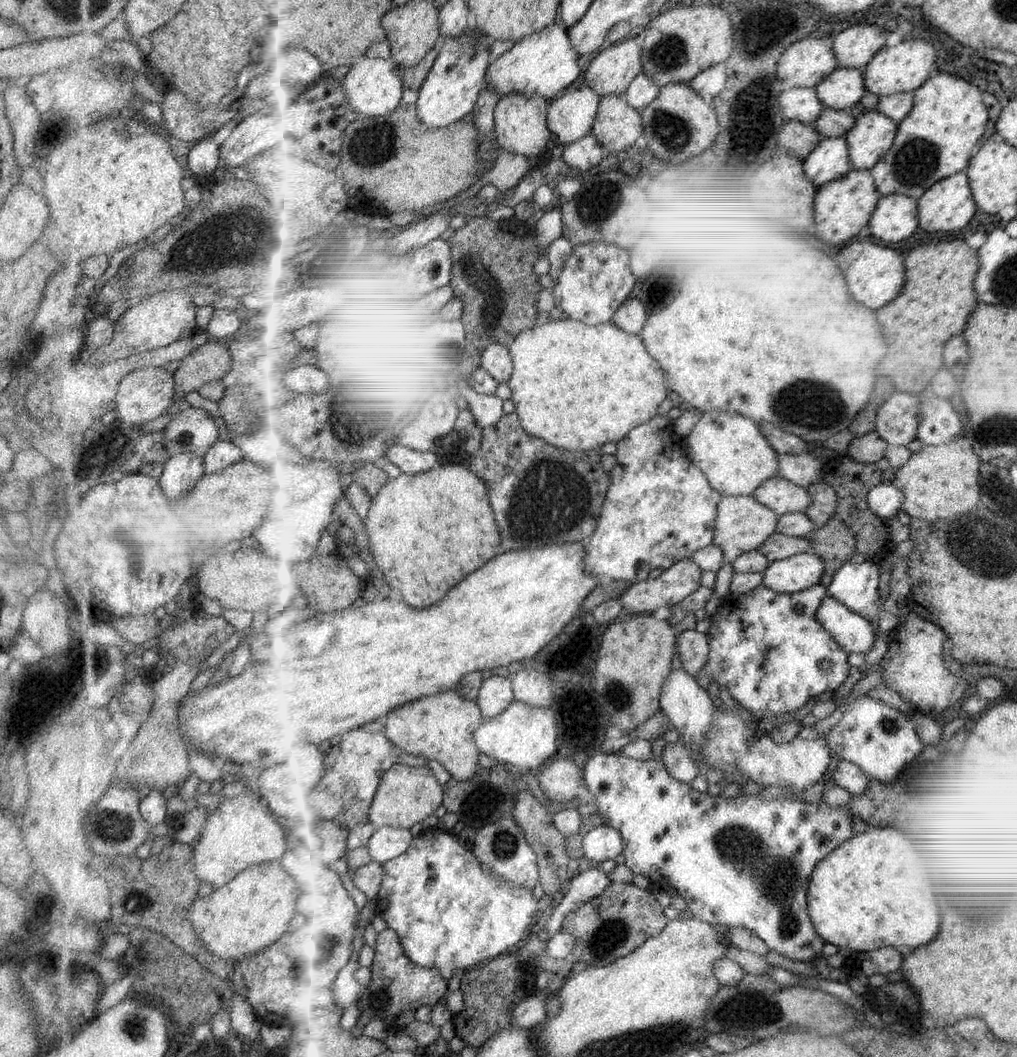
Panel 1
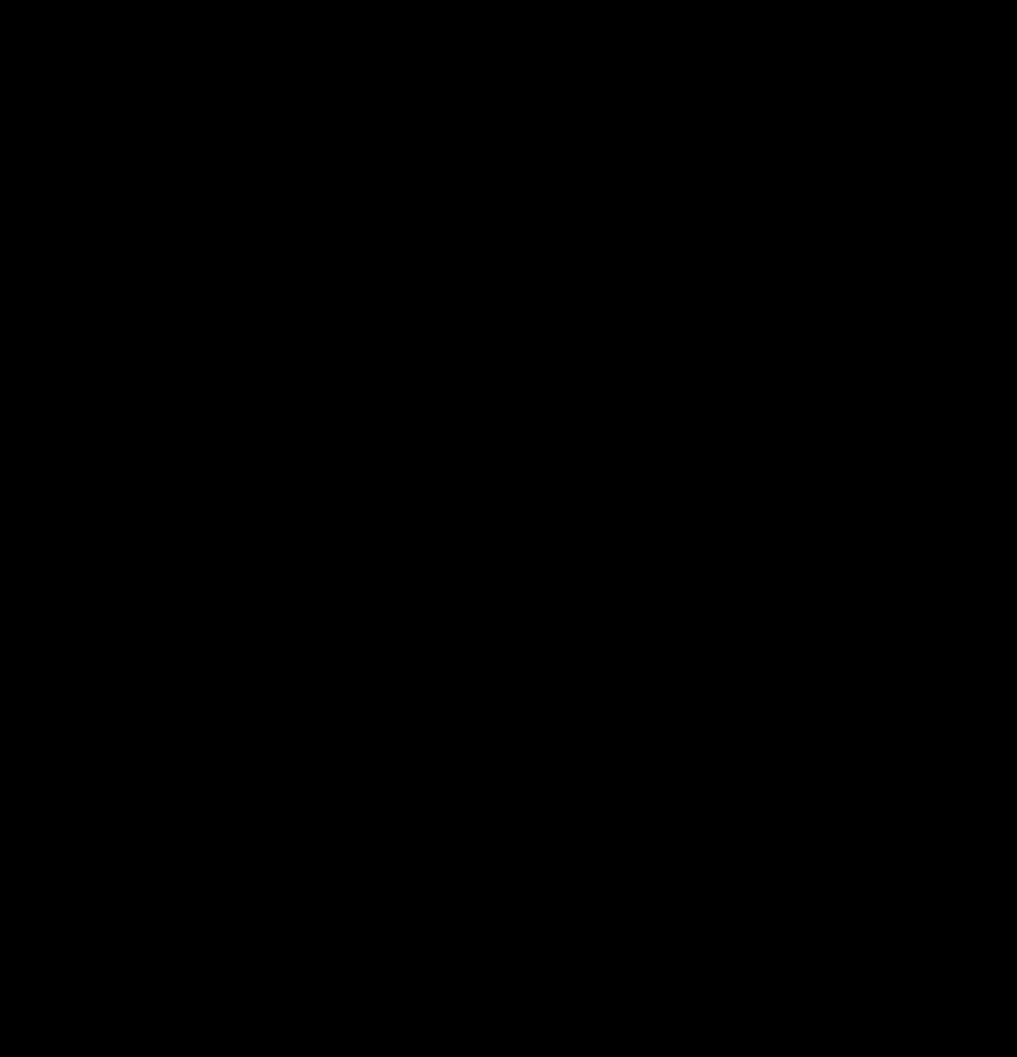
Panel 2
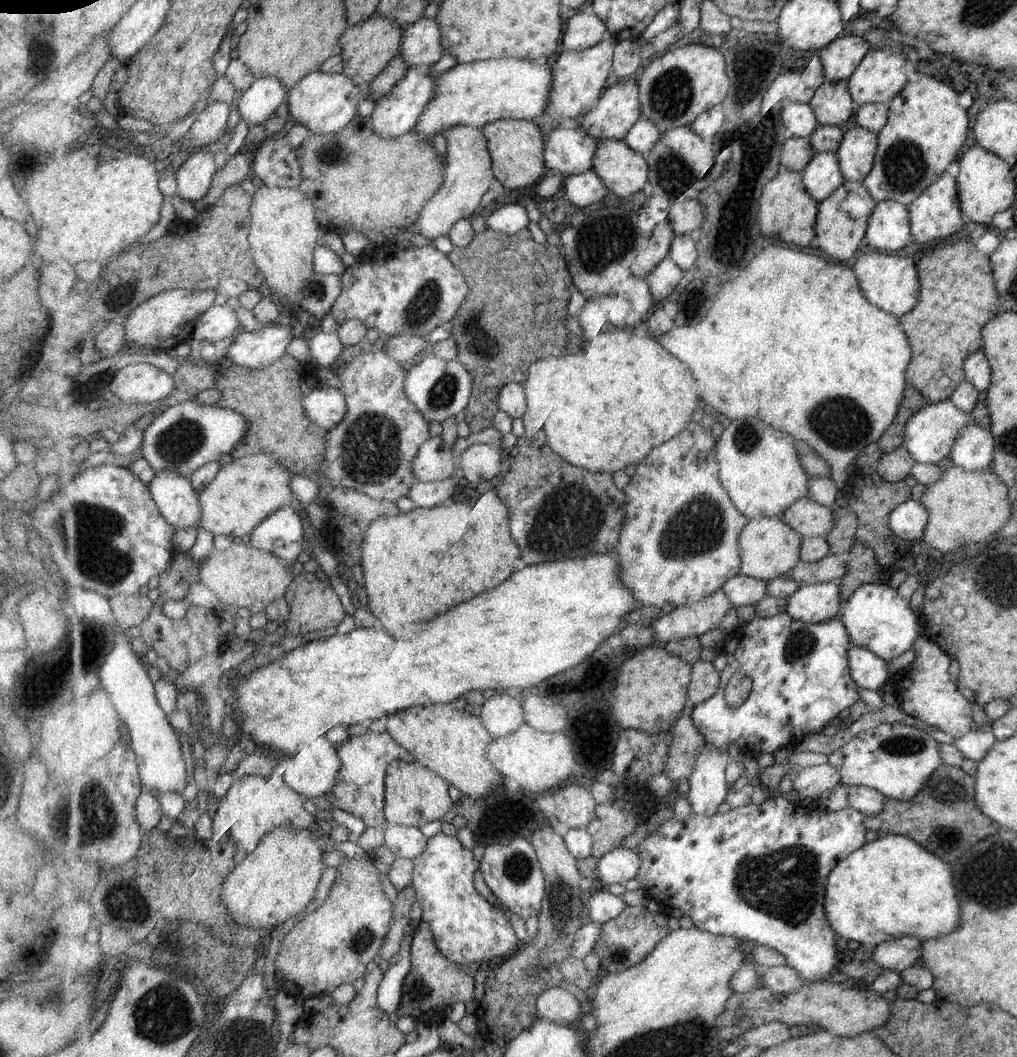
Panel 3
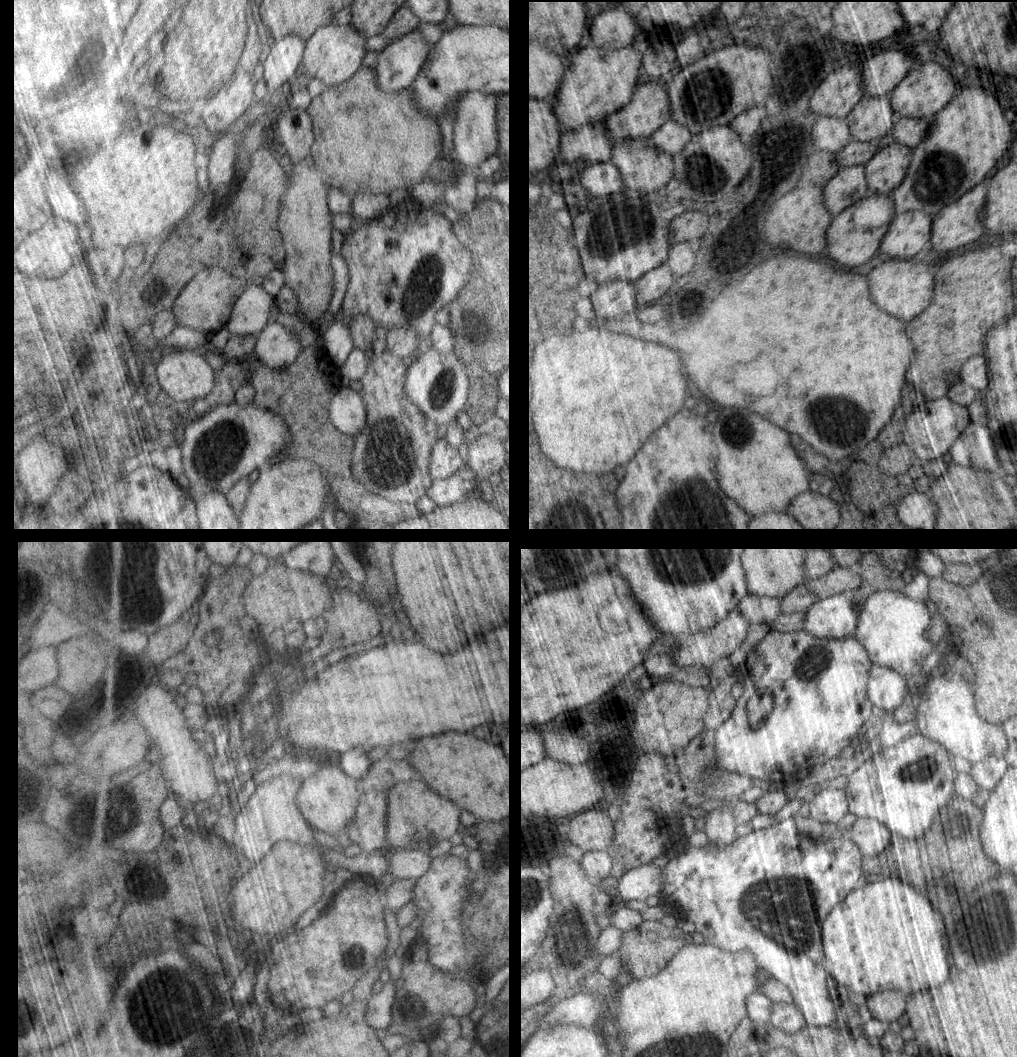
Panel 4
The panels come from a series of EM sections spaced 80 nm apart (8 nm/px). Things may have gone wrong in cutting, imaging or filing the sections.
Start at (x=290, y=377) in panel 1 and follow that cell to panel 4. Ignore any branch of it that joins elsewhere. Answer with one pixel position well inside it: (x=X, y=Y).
(x=349, y=412)

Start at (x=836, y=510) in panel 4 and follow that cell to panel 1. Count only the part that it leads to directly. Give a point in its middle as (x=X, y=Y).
(x=785, y=497)

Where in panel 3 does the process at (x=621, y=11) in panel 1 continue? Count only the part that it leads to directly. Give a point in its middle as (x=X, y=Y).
(x=579, y=75)

